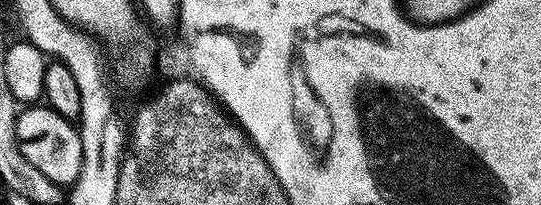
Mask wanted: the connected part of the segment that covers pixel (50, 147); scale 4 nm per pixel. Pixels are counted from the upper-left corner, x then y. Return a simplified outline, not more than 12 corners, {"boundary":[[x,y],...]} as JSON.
{"boundary":[[49,107],[18,115],[22,154],[61,187],[83,180],[84,137]]}

